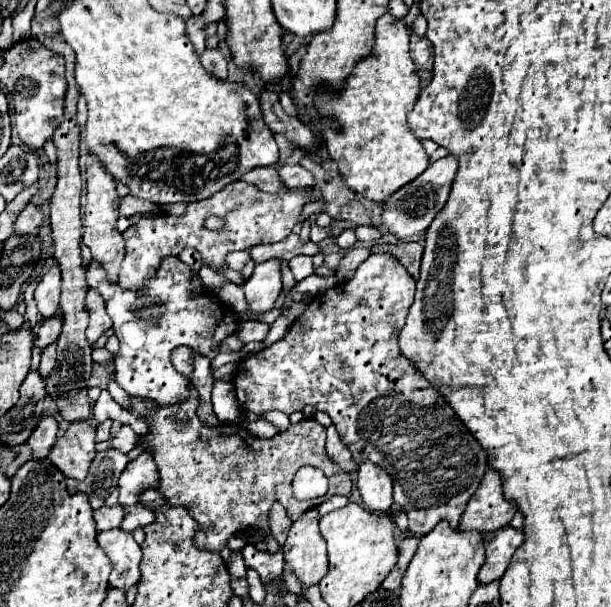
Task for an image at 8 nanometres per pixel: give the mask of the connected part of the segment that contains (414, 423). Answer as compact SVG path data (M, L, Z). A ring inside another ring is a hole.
M370 255L350 281L314 297L284 339L240 361L234 389L238 409L242 413L262 415L278 409L290 415L294 411L302 411L304 405L312 405L328 413L342 441L350 449L352 459L356 463L372 461L380 465L390 473L392 481L400 485L400 499L394 499L394 503L406 511L410 533L422 537L442 519L446 519L450 527L458 529L460 515L464 513L470 497L476 493L488 469L488 461L480 443L470 435L452 407L442 401L438 391L426 383L424 375L398 351L400 327L406 321L414 293L414 277L392 255Z

